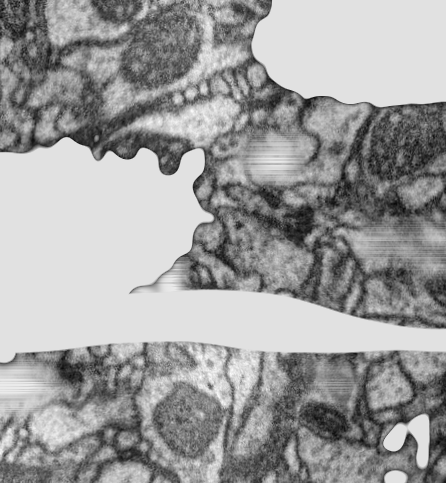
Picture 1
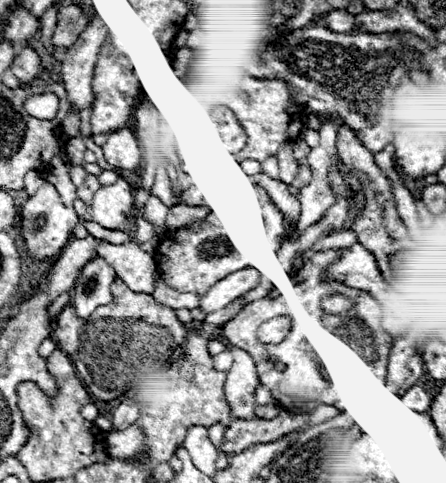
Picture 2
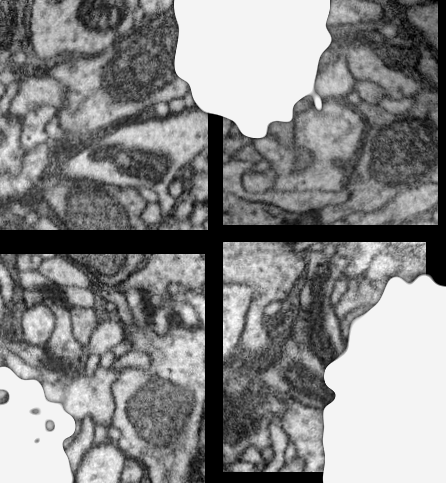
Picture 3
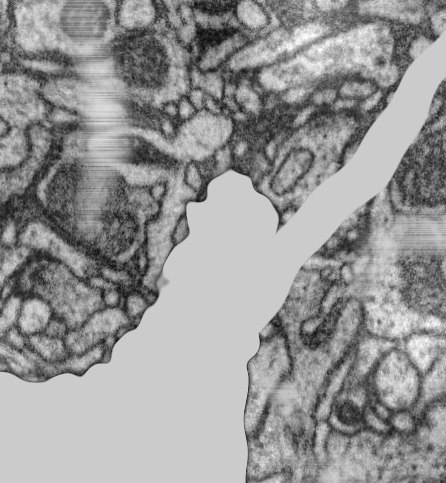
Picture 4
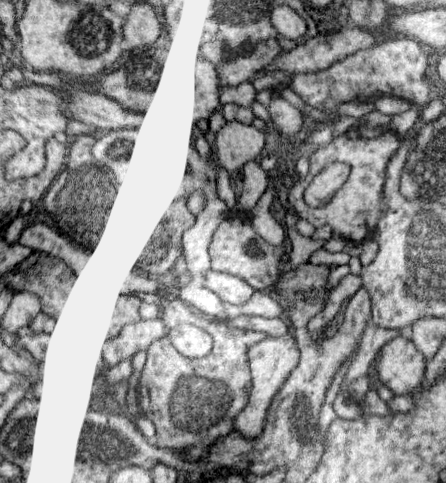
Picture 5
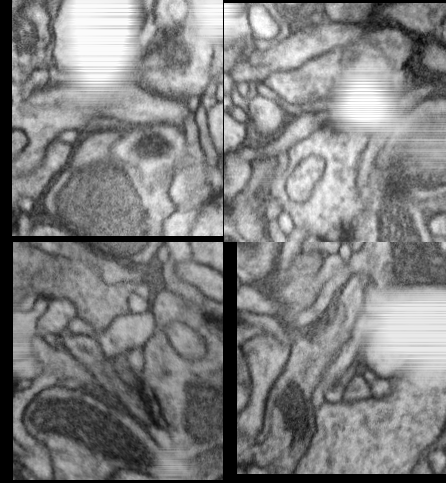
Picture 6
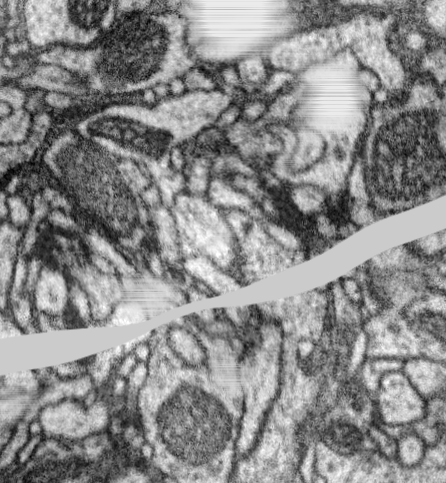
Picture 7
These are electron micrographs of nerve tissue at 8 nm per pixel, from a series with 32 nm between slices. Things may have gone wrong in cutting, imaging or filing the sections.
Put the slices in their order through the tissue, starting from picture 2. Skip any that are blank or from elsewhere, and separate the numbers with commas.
2, 6, 5, 4, 7, 1, 3

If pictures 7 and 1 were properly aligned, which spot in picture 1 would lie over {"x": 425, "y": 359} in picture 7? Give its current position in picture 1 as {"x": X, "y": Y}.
{"x": 420, "y": 322}

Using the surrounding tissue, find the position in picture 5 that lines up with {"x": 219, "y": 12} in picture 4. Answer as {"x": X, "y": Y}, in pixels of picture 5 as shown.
{"x": 252, "y": 22}

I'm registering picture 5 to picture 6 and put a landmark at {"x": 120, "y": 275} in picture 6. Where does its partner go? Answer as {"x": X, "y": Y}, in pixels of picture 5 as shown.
{"x": 133, "y": 284}

